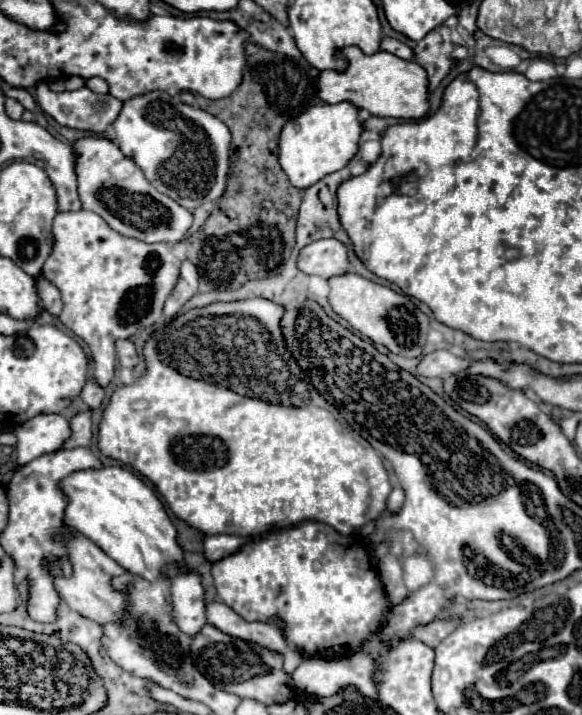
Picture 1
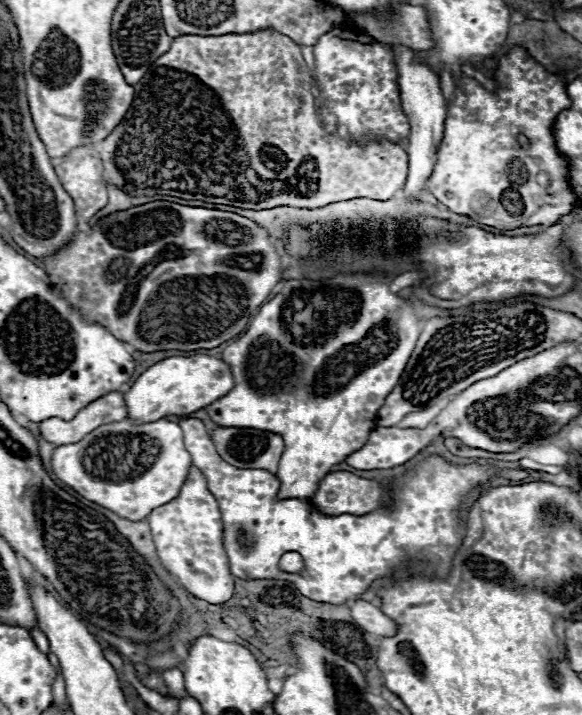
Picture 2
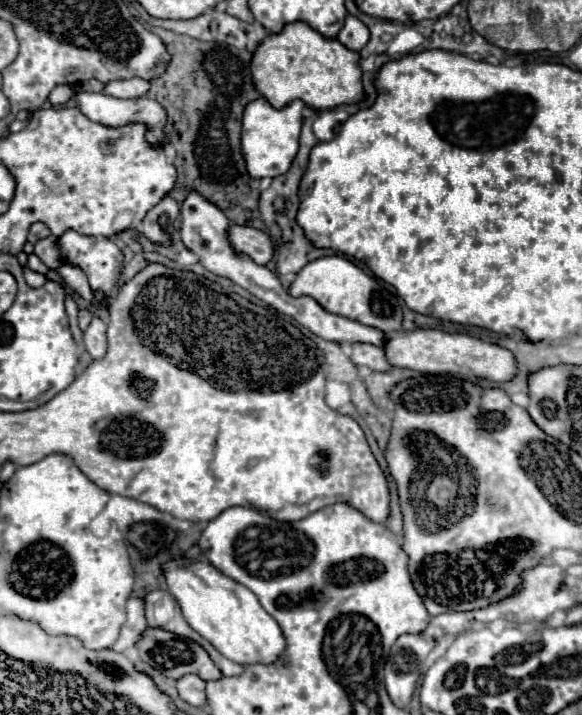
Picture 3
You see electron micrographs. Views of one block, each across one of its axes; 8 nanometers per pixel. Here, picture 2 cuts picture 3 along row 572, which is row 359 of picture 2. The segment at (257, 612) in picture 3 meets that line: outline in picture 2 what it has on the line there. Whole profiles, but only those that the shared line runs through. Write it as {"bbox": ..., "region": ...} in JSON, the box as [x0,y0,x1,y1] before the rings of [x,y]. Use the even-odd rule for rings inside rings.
{"bbox":[124,354,234,424],"region":[[[208,354],[170,356],[148,368],[124,394],[124,400],[128,406],[128,418],[146,424],[170,414],[184,416],[196,412],[222,398],[226,392],[230,392],[230,388],[234,388],[234,378],[230,376],[230,366],[222,358]]]}

